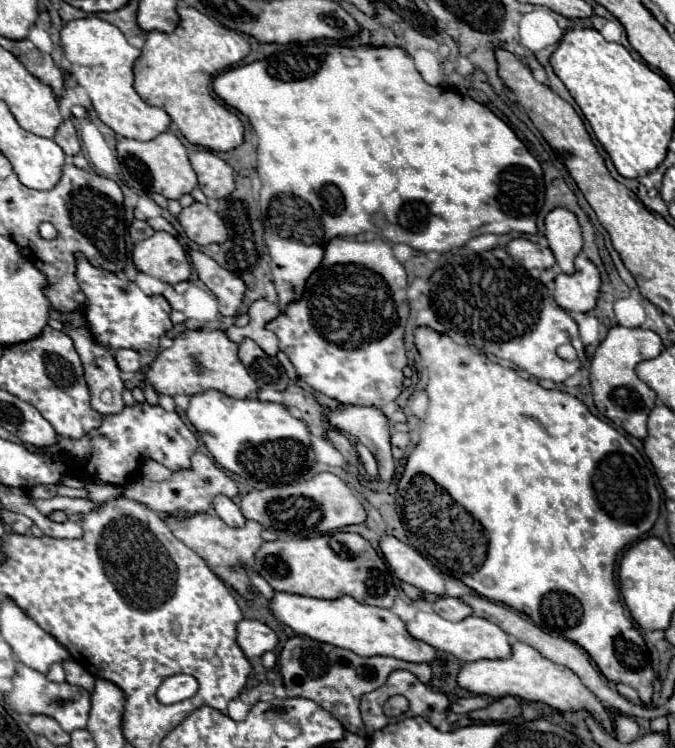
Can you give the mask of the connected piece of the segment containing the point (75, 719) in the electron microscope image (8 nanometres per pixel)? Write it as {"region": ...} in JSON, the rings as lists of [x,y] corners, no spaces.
{"region":[[[17,662],[17,670],[15,670],[15,676],[13,676],[13,690],[5,694],[5,702],[17,714],[45,714],[49,718],[55,718],[65,732],[73,732],[73,730],[85,728],[87,716],[89,716],[89,708],[91,708],[89,698],[91,698],[91,694],[87,690],[75,688],[75,686],[71,686],[67,682],[63,682],[63,684],[49,682],[45,678],[45,674],[35,672],[35,670],[27,668],[21,662]]]}

